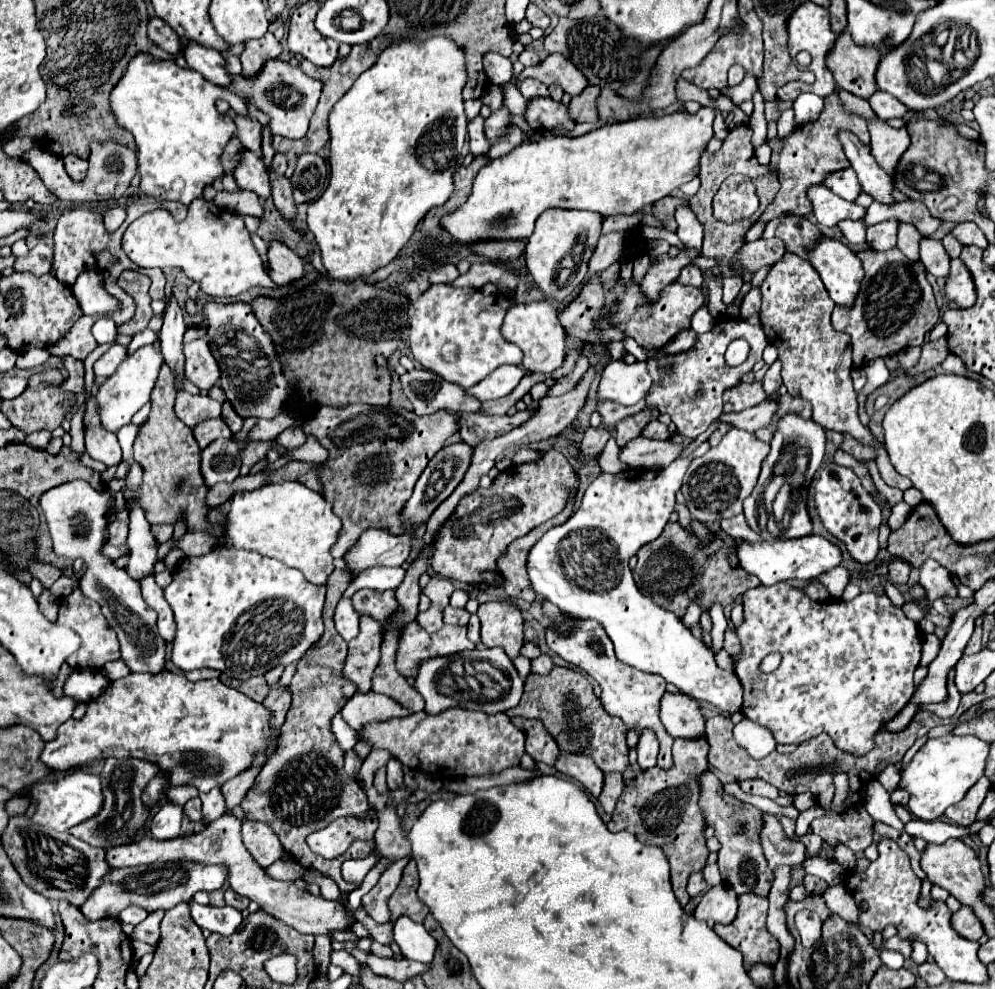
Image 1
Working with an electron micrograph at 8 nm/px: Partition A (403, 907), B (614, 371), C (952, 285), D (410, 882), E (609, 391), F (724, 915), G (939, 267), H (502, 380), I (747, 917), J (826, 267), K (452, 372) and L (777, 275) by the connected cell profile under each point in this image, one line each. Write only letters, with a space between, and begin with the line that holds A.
A D
B E
C
F
G
H
I
J
K
L

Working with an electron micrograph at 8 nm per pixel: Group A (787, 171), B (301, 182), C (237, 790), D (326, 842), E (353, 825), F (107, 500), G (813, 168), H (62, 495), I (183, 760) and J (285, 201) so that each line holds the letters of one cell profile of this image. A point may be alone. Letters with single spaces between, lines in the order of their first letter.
A G
B
C
D E
F H
I
J

